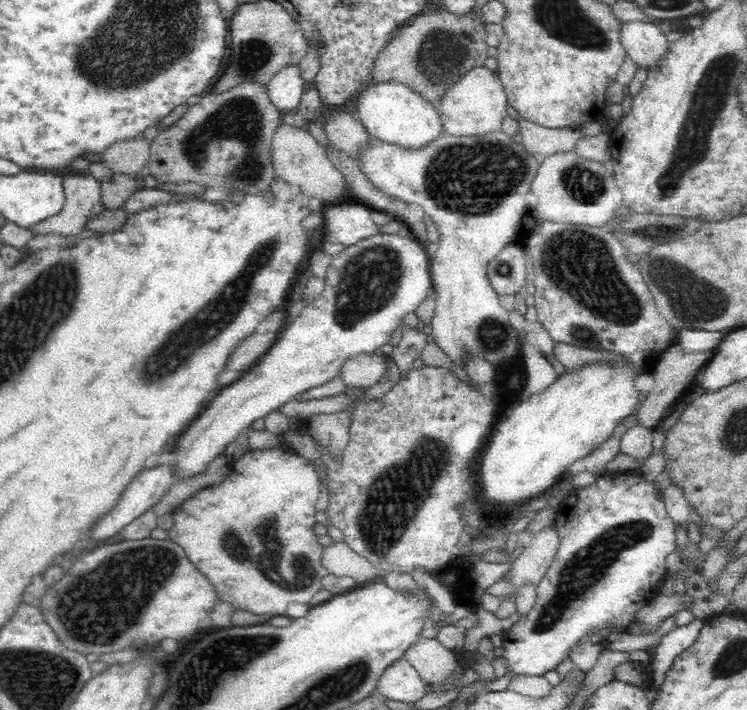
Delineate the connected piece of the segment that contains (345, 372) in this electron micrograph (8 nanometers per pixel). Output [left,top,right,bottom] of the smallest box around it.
[340,353,388,388]

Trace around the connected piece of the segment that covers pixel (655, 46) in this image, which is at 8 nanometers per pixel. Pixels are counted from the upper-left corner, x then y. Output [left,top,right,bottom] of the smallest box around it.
[620,22,669,70]

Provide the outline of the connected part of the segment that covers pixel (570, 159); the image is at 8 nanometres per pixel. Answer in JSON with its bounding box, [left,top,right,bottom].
[530,149,623,228]

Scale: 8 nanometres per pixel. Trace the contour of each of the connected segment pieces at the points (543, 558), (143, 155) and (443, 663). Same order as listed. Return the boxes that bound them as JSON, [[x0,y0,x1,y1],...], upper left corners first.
[[485,524,560,600],[100,138,150,178],[404,639,457,688]]

